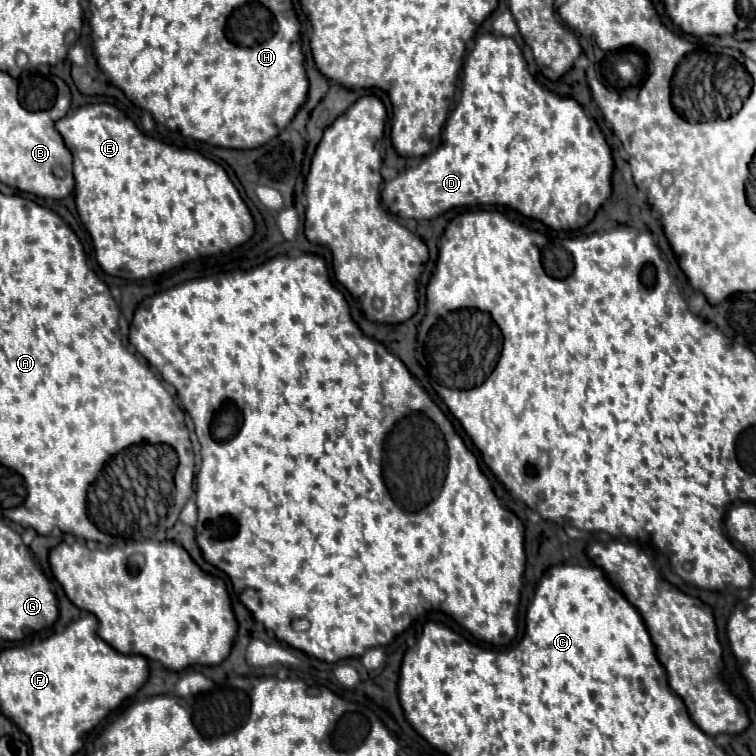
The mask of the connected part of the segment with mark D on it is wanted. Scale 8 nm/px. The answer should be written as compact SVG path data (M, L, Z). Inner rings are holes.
M485 33L481 37L475 39L475 47L469 51L467 59L465 59L465 67L463 67L463 95L459 105L455 107L455 111L449 115L443 137L441 137L441 145L431 153L425 155L421 159L421 163L417 167L411 167L403 173L399 173L395 179L387 181L383 187L383 203L387 205L387 209L391 213L399 213L405 219L431 219L437 217L441 213L445 213L447 209L453 207L471 207L471 205L507 205L513 207L515 211L519 211L525 217L531 219L539 219L543 221L547 227L551 229L561 229L561 231L573 231L579 227L585 227L597 213L597 209L609 199L611 195L611 175L613 175L613 155L611 155L611 147L605 141L605 135L601 131L601 127L597 125L597 121L589 119L583 111L583 107L569 97L559 97L555 93L551 93L549 89L545 89L527 69L527 61L523 57L521 47L515 43L513 37L503 37L503 35L493 35L493 33Z

